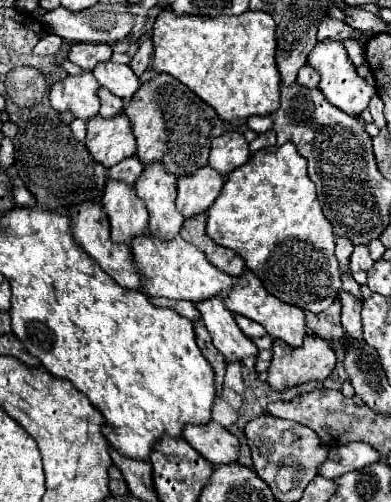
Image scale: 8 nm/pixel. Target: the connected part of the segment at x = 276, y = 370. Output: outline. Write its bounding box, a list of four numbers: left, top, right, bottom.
[268,336,336,392]

